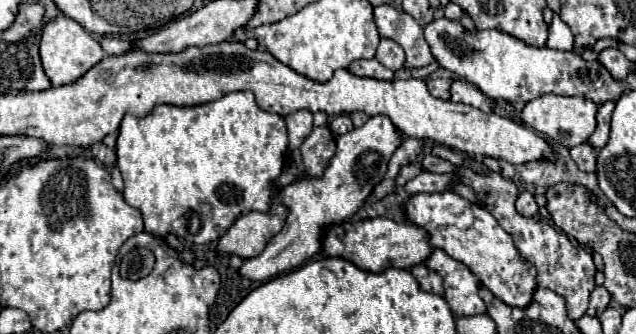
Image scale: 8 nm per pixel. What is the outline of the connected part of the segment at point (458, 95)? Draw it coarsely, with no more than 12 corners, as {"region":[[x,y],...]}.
{"region":[[471,82],[451,84],[451,102],[475,106],[491,112],[485,94]]}

